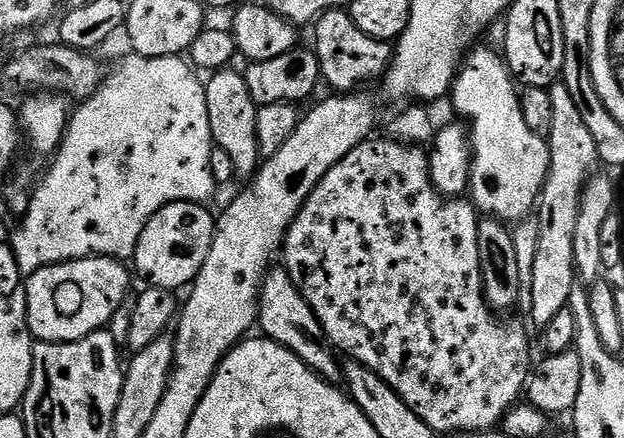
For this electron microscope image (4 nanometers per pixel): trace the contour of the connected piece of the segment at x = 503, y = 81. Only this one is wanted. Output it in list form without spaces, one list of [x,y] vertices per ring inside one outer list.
[[[488,46],[480,47],[470,50],[451,88],[453,107],[462,115],[460,118],[471,132],[473,145],[473,176],[469,179],[471,202],[482,216],[499,219],[506,225],[517,225],[534,214],[535,204],[541,198],[541,190],[545,187],[546,177],[549,176],[549,149],[546,140],[538,139],[535,133],[531,133],[531,129],[527,129],[527,125],[523,125],[520,117],[515,117],[515,80],[509,74],[504,58]]]

